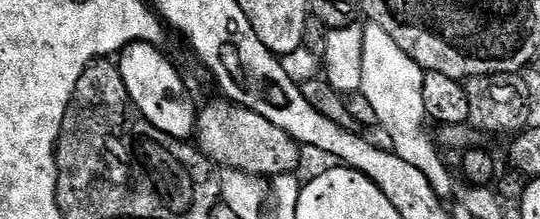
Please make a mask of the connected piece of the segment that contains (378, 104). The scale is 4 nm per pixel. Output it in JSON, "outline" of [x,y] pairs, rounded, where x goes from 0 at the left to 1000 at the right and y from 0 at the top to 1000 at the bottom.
{"outline":[[[680,105],[674,132],[667,434],[681,447],[689,502],[696,502],[700,584],[715,598],[726,689],[748,721],[748,740],[778,776],[778,795],[793,813],[800,868],[820,922],[831,918],[831,895],[841,895],[844,877],[841,804],[831,758],[819,735],[820,699],[813,662],[800,635],[798,607],[796,621],[789,607],[793,534],[785,502],[785,315],[769,274],[756,265],[756,247],[748,247],[748,228],[741,228],[741,210],[733,210],[733,192],[726,192],[726,174],[704,137],[704,119]]]}

